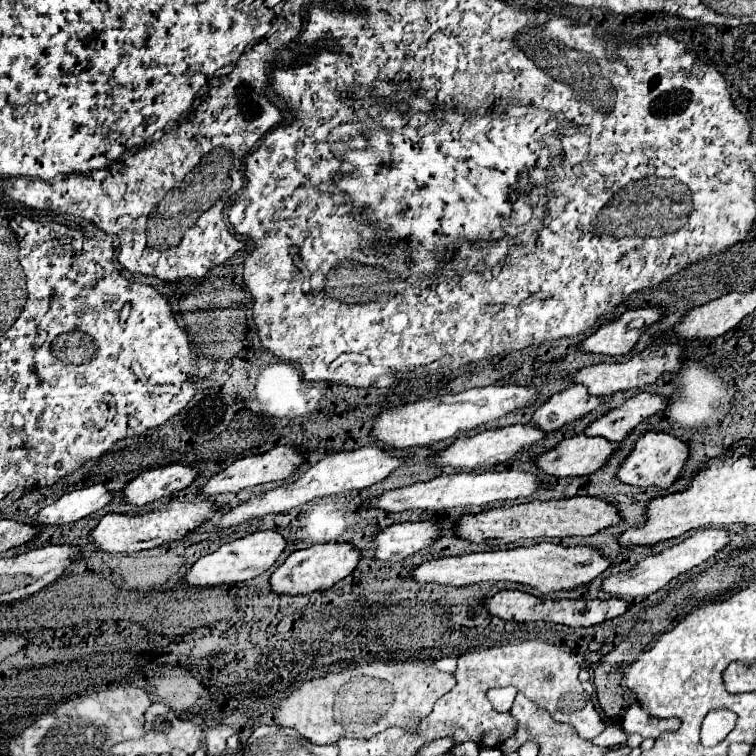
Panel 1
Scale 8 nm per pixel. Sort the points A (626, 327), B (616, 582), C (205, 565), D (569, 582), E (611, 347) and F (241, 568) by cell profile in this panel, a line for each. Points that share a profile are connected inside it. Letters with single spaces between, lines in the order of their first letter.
A E
B
C F
D

